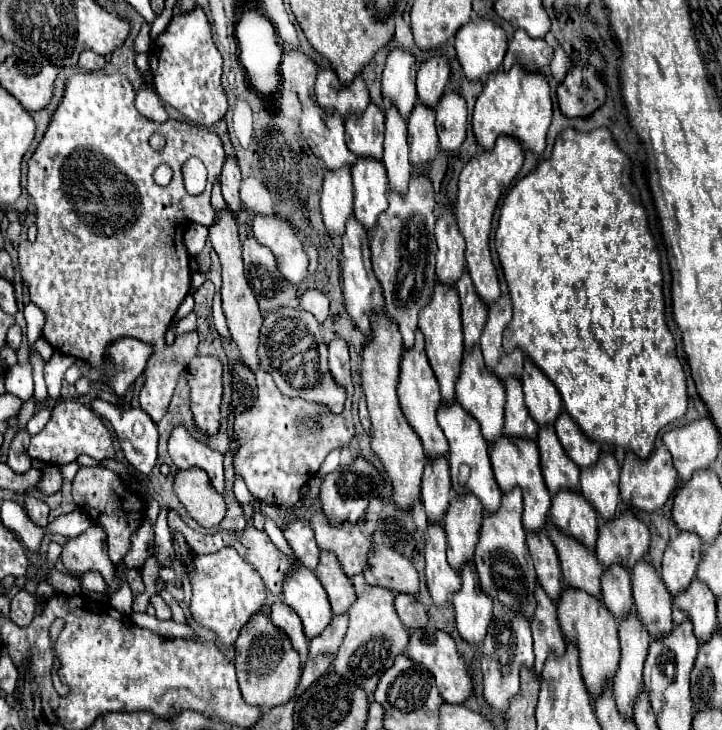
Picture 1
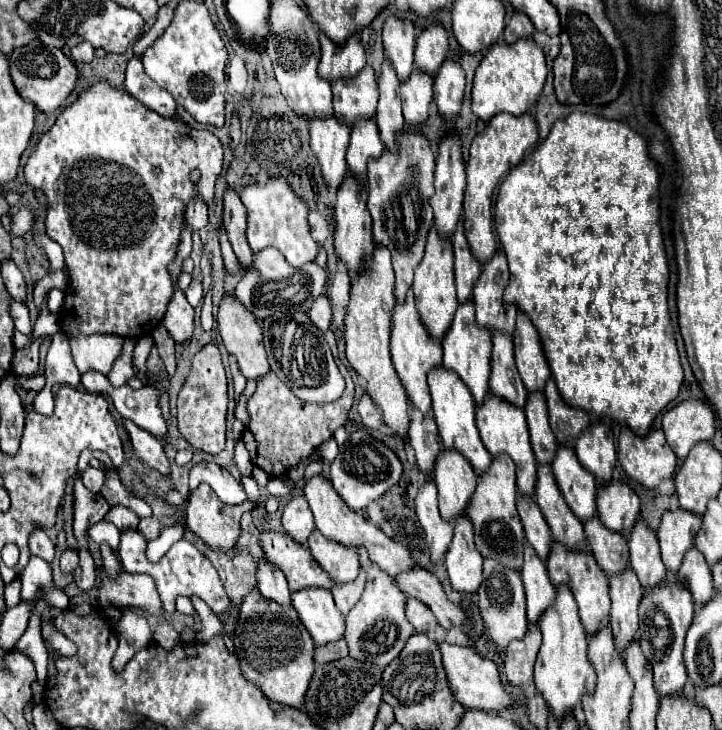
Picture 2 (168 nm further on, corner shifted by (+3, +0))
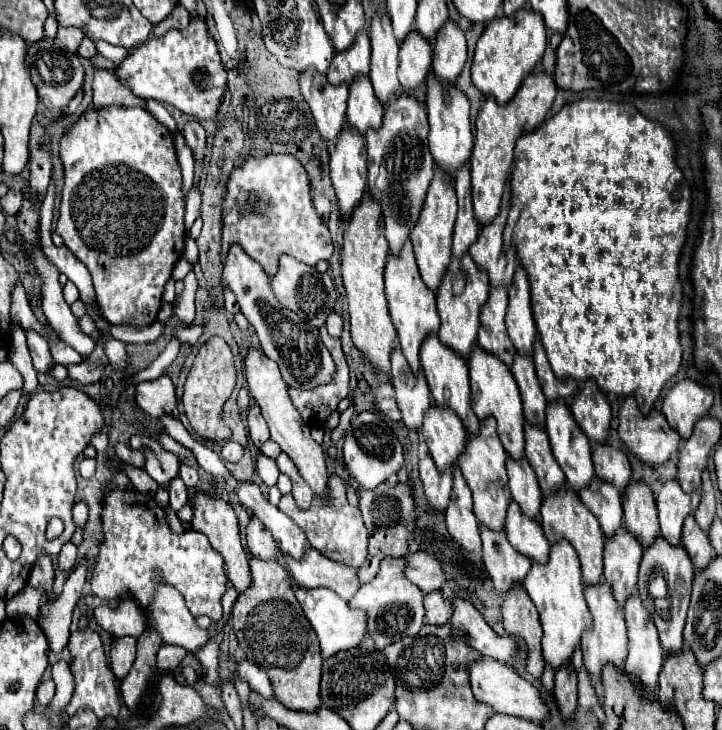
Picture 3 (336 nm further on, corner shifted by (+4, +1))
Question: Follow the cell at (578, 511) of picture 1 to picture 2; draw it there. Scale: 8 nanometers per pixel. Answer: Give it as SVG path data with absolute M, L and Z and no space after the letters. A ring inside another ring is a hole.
M561 447L561 451L557 451L557 463L553 463L551 469L571 513L581 519L581 523L589 521L597 511L597 483L593 483L593 475L577 463L577 457L569 447Z

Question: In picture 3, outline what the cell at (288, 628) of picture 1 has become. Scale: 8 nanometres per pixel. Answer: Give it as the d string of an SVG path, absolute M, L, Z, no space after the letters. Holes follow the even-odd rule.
M250 516L250 520L248 520L246 542L248 542L248 550L250 550L252 556L256 556L256 558L276 558L274 538L256 516Z

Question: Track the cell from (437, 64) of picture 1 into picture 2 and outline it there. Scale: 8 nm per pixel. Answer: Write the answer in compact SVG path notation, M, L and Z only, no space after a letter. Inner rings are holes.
M429 25L417 39L415 45L415 69L435 77L447 59L449 45L447 33L441 25Z

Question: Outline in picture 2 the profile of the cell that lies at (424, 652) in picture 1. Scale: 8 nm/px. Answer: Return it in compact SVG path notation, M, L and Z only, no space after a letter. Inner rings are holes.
M447 641L437 643L443 659L443 669L449 681L449 689L453 693L453 699L463 705L465 709L487 709L487 711L497 711L503 707L509 707L513 699L509 693L501 687L499 681L499 671L497 665L491 659L479 657L471 647L461 647L461 645L451 645Z

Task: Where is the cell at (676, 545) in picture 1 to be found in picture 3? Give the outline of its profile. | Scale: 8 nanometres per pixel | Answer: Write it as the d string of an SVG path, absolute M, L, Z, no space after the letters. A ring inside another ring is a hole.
M678 480L664 482L662 490L656 496L658 500L658 518L660 532L668 542L680 542L682 524L688 514L692 514L700 502L700 492L684 492Z

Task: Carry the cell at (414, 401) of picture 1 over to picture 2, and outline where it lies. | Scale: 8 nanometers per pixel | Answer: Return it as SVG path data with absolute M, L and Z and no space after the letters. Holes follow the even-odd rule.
M409 291L407 299L403 305L395 305L395 313L393 313L393 327L391 327L391 357L393 357L393 365L397 371L397 377L407 393L409 403L421 411L423 415L429 415L433 405L431 405L431 395L429 395L429 387L427 387L427 375L433 369L441 367L441 345L437 341L433 341L429 337L429 333L425 331L415 303L413 303L413 293Z

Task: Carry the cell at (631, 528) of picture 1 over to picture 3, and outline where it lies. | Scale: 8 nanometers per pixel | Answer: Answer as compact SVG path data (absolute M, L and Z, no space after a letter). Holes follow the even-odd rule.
M608 442L594 444L592 462L596 468L596 476L616 484L618 490L624 490L628 486L632 470L630 470L630 462L628 462L626 454L620 448L616 448Z

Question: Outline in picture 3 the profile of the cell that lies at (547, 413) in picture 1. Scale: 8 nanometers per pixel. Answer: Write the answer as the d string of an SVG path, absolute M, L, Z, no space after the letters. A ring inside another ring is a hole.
M516 266L512 286L508 288L506 328L516 350L522 354L532 354L536 326L532 318L532 308L530 308L530 282L522 266Z

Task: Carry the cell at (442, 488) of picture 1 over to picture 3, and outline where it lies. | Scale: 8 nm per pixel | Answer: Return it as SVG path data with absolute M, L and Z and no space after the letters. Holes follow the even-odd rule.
M394 340L394 344L392 344L390 372L392 372L392 386L396 390L396 402L402 410L404 424L408 428L420 430L422 416L424 416L424 410L432 402L432 394L430 394L424 374L422 372L414 374L412 368L408 366L398 340Z

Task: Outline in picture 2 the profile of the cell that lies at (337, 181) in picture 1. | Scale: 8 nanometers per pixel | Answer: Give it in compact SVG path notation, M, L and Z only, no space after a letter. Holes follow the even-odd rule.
M329 119L329 123L313 123L311 127L311 149L331 191L337 191L347 175L345 153L349 147L349 133L351 131L341 127L337 119Z

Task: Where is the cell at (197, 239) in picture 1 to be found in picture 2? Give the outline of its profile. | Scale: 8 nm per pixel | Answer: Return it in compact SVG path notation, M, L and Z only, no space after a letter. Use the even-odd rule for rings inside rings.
M195 199L185 213L185 223L191 229L191 233L201 231L207 225L207 207L205 203L201 203L201 199Z

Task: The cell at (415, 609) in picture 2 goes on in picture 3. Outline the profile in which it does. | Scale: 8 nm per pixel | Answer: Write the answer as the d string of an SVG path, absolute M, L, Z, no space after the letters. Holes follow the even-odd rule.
M446 592L426 594L426 622L428 624L446 624L452 616L452 598Z

